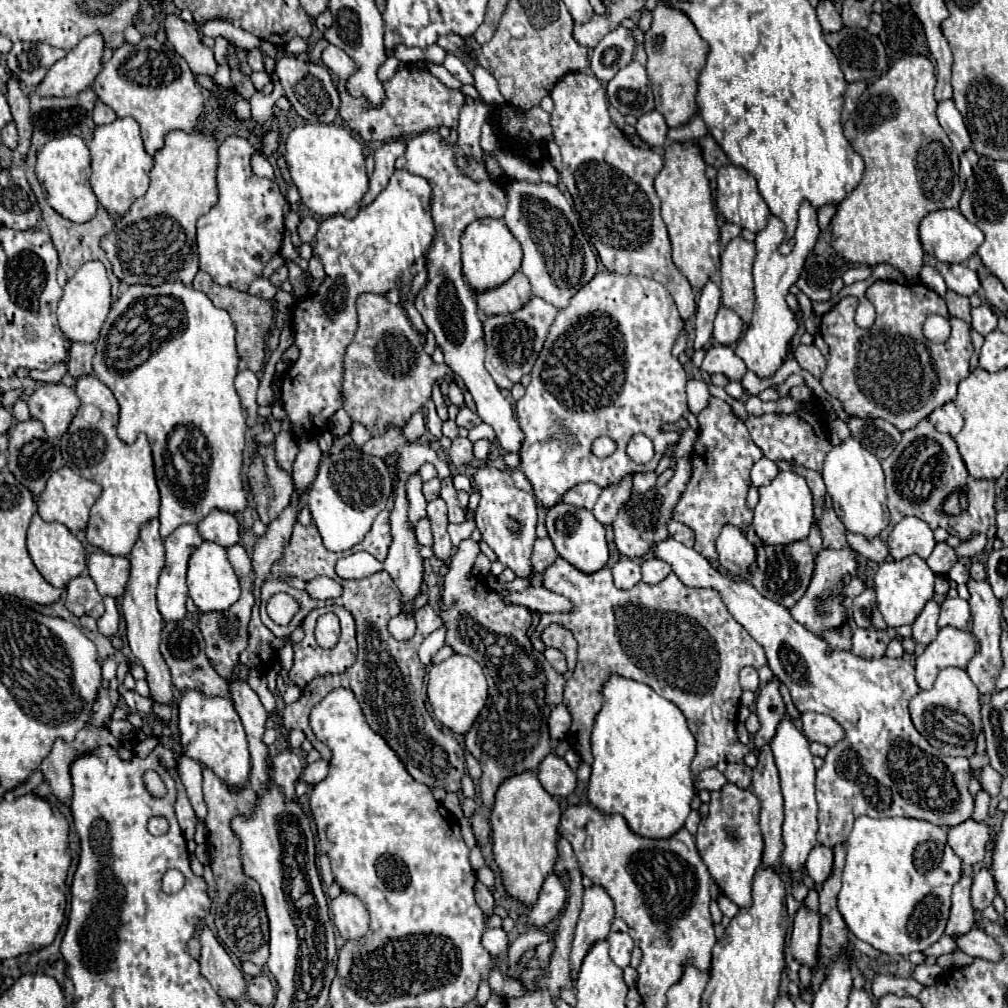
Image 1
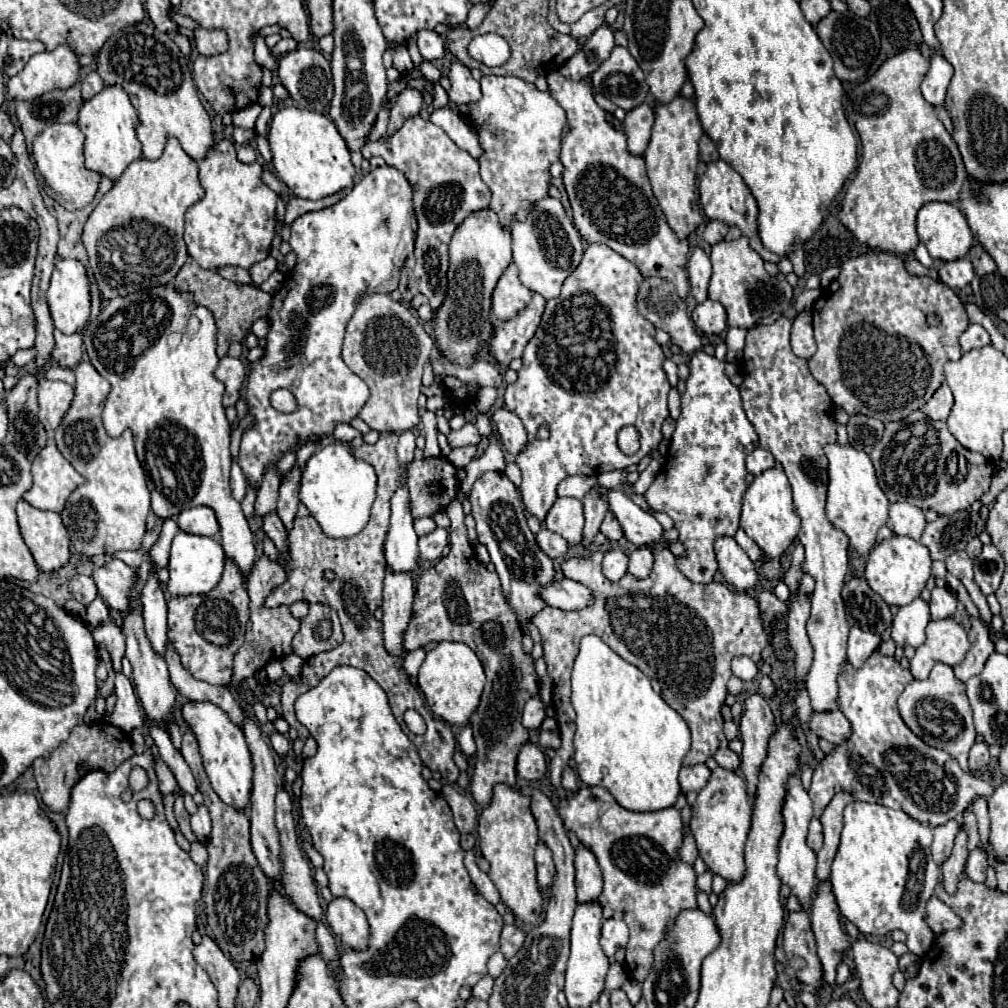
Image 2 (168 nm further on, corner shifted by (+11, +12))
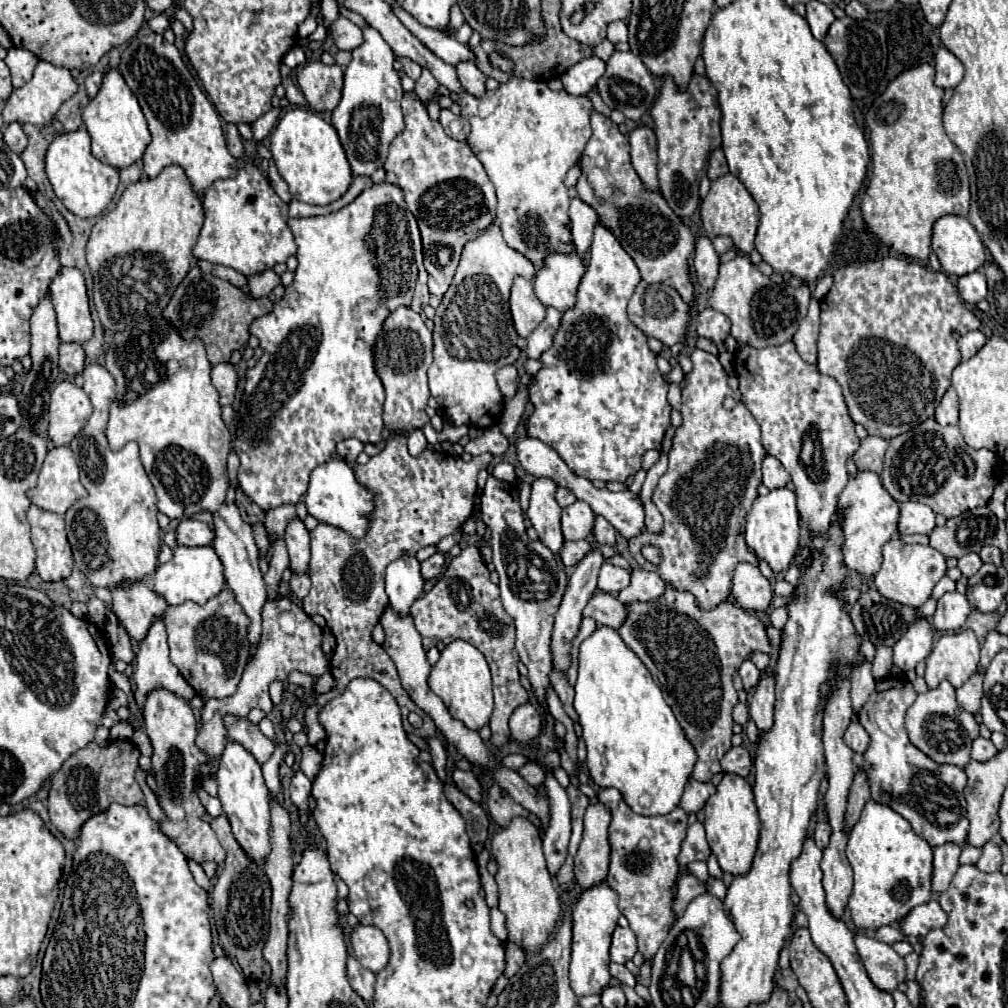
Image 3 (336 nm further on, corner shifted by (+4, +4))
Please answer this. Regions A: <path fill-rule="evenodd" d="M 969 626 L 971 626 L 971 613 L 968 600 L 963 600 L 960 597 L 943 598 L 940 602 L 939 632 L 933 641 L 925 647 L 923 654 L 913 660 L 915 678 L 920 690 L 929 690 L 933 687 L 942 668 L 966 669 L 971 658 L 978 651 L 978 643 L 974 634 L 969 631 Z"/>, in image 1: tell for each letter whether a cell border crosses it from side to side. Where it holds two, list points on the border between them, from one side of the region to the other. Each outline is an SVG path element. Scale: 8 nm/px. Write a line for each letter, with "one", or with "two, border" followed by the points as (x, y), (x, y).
A: two, border (940, 629), (945, 625), (968, 629)

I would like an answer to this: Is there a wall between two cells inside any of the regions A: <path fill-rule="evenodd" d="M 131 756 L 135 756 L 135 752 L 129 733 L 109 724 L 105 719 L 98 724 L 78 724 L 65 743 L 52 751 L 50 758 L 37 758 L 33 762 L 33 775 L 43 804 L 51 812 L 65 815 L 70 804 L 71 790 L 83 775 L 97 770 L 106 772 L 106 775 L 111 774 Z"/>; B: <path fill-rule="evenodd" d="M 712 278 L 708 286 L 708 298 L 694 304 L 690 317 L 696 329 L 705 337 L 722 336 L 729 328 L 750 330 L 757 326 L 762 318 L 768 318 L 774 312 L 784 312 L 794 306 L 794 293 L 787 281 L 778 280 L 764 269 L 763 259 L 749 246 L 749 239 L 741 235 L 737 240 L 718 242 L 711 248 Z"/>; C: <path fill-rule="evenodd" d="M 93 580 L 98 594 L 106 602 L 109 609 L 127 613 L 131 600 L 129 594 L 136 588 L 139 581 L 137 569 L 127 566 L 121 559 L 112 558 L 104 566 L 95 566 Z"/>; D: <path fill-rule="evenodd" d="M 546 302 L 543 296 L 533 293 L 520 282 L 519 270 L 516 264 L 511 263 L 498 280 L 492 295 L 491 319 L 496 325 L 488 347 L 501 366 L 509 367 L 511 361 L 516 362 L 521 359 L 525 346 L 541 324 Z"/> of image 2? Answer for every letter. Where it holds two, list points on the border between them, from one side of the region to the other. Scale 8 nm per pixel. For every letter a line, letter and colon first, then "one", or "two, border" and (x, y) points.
A: one
B: two, border (708, 298), (718, 301), (723, 306), (726, 322), (729, 327)
C: one
D: two, border (533, 293), (530, 301), (522, 309), (512, 317), (496, 324)

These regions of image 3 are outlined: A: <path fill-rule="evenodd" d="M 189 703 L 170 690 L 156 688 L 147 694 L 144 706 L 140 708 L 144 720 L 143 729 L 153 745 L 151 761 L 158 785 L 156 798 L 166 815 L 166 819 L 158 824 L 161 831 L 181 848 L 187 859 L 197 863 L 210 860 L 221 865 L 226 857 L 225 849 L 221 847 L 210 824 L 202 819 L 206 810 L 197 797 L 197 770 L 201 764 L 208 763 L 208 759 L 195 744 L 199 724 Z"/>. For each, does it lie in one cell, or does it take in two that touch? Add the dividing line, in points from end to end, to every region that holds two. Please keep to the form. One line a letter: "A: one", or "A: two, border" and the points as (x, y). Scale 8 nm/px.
A: one

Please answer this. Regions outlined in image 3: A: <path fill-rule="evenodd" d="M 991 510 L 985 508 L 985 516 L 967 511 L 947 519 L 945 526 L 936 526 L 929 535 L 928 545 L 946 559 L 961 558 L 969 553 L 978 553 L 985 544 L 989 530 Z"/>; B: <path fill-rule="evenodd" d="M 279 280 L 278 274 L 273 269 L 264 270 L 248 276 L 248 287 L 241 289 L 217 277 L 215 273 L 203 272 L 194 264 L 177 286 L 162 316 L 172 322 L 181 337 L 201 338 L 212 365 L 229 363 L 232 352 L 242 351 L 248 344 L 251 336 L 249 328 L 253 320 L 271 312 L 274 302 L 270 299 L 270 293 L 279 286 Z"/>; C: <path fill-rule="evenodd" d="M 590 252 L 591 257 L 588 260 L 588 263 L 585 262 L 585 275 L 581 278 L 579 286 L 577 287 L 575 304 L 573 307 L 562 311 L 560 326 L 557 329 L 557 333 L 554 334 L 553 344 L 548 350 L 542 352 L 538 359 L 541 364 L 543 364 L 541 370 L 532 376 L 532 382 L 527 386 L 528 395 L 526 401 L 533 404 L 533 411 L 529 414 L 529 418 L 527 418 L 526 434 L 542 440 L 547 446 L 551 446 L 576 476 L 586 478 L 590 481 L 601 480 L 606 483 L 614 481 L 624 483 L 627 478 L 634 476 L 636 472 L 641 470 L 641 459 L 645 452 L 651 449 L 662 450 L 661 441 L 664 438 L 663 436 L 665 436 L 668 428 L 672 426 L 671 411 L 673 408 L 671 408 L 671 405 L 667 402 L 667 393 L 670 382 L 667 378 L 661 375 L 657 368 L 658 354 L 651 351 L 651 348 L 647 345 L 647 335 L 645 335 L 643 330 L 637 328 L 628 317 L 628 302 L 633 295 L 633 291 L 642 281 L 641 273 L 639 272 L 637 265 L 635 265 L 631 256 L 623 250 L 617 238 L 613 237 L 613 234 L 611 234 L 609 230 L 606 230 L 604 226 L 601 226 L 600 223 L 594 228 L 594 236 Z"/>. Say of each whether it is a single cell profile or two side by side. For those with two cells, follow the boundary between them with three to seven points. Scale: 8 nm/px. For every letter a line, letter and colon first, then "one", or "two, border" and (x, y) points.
A: one
B: two, border (245, 289), (254, 297), (269, 297)
C: one

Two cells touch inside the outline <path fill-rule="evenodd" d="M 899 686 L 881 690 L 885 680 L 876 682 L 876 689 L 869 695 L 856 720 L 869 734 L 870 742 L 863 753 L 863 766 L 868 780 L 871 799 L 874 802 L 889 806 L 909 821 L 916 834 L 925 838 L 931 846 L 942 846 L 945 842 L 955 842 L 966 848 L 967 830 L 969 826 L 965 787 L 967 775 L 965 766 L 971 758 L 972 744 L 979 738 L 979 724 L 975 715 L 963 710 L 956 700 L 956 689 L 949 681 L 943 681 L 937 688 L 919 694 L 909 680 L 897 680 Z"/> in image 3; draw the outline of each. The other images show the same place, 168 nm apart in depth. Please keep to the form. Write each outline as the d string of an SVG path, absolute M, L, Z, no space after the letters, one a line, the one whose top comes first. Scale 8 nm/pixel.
M885 680L877 681L875 691L856 714L856 720L870 738L867 751L863 753L865 762L861 771L866 774L871 799L901 814L915 833L925 838L931 846L955 842L965 849L969 826L965 801L967 775L964 769L953 764L938 764L911 743L904 719L918 693L909 680L897 681L899 686L887 690L881 690Z
M949 681L919 694L905 713L905 727L911 743L938 764L953 764L961 769L969 764L972 744L979 738L979 724L975 715L963 710L956 700L956 689Z

